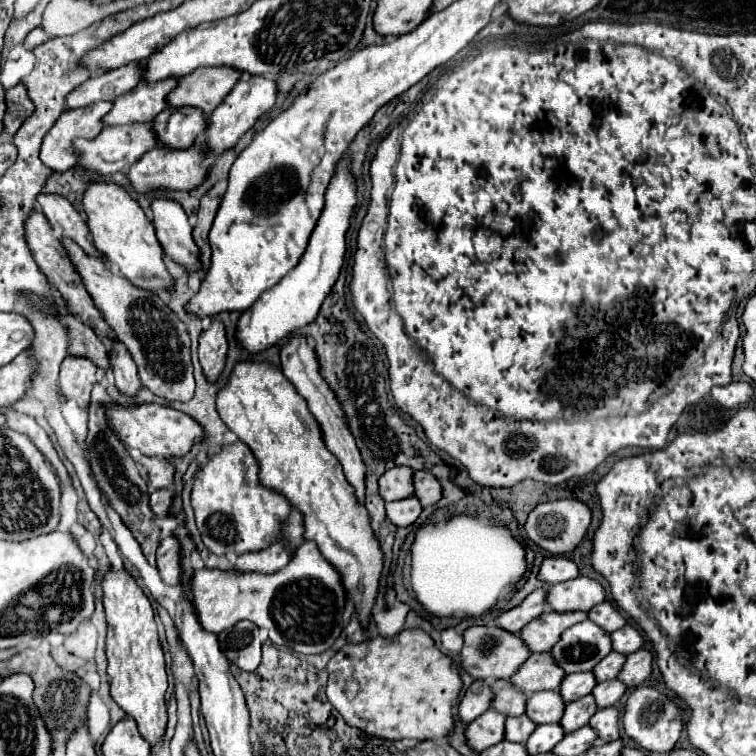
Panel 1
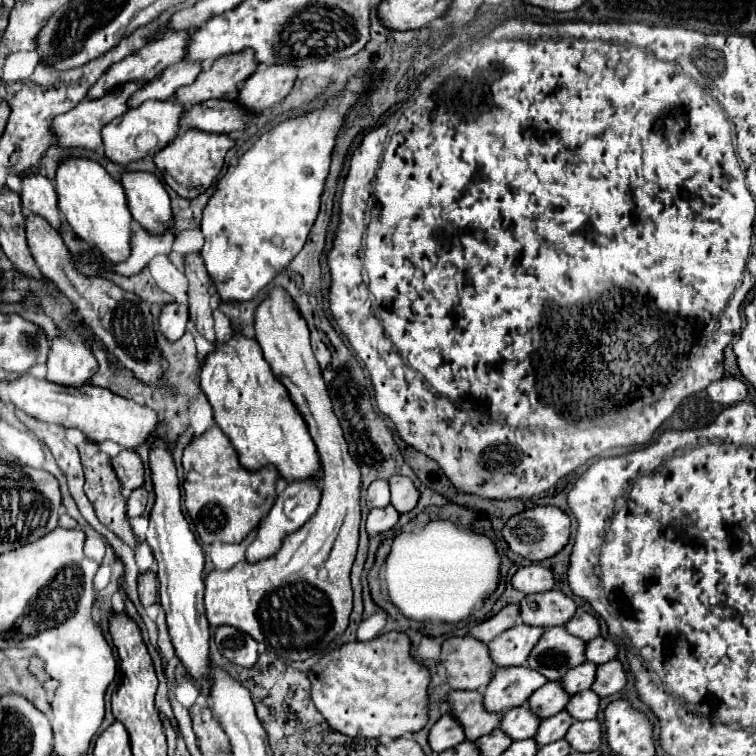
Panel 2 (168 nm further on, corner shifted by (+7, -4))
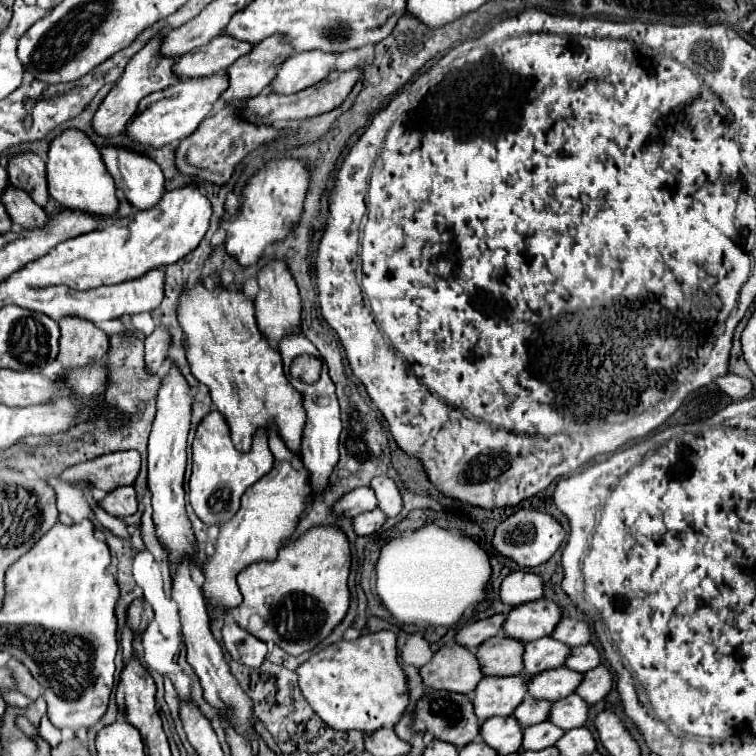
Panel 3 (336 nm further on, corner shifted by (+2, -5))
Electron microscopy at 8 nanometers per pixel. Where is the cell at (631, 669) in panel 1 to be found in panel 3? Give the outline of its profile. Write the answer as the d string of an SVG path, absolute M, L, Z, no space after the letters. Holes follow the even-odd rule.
M603 665L583 673L583 681L577 687L577 695L583 697L583 701L589 705L601 701L609 691L611 691L611 673Z

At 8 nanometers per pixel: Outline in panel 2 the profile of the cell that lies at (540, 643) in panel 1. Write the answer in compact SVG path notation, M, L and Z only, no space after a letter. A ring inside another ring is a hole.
M518 622L510 630L502 632L496 640L492 640L488 648L498 666L524 666L528 662L532 646L538 644L542 634L544 628Z

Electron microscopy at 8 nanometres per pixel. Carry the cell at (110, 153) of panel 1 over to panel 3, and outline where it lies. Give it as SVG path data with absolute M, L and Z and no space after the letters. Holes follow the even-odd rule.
M217 73L217 77L197 77L197 81L177 81L161 93L147 95L139 103L137 115L127 125L129 137L133 141L147 143L153 147L163 147L189 137L199 127L199 123L211 113L213 103L227 89L227 85L227 73Z

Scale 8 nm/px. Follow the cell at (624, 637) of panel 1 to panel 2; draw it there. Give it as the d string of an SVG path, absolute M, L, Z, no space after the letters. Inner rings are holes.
M598 636L596 640L590 640L586 644L586 660L604 664L608 660L614 660L618 656L618 642L614 638Z

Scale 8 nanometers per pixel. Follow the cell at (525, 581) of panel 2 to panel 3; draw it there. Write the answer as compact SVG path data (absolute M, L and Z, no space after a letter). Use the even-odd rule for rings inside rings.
M513 571L503 579L499 597L511 607L527 601L537 601L543 597L543 581L539 575L527 571Z

